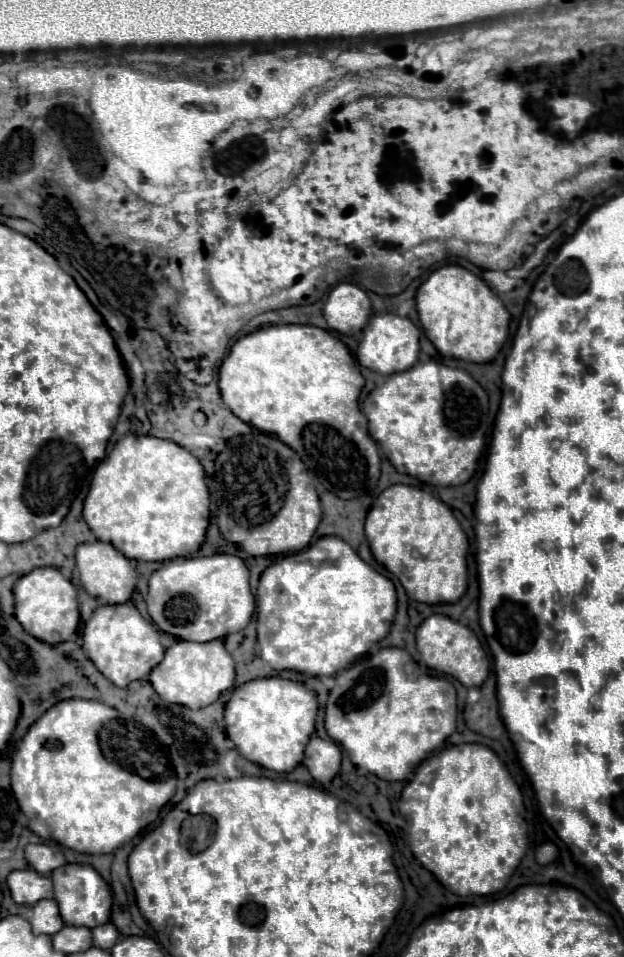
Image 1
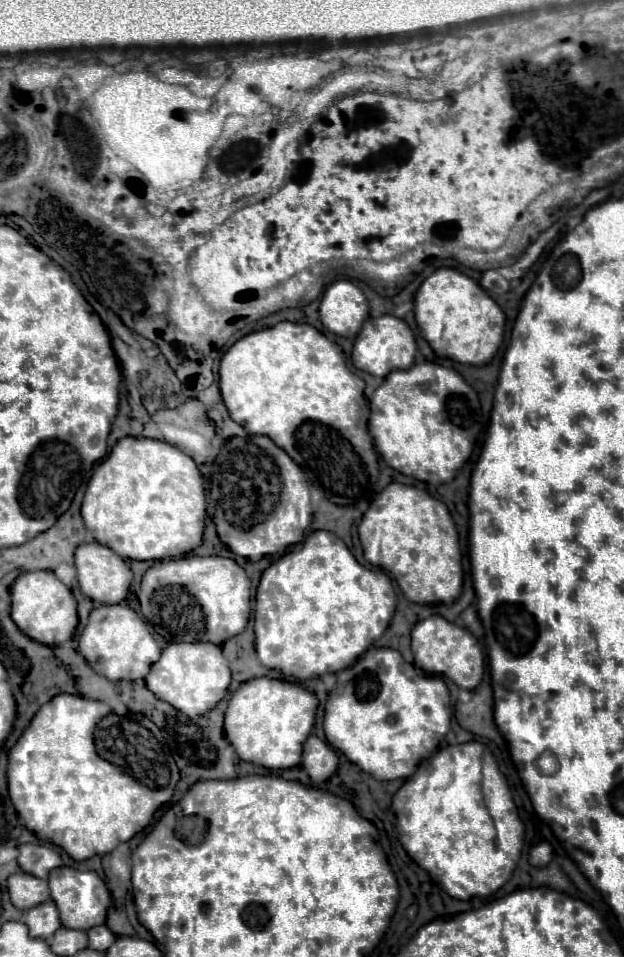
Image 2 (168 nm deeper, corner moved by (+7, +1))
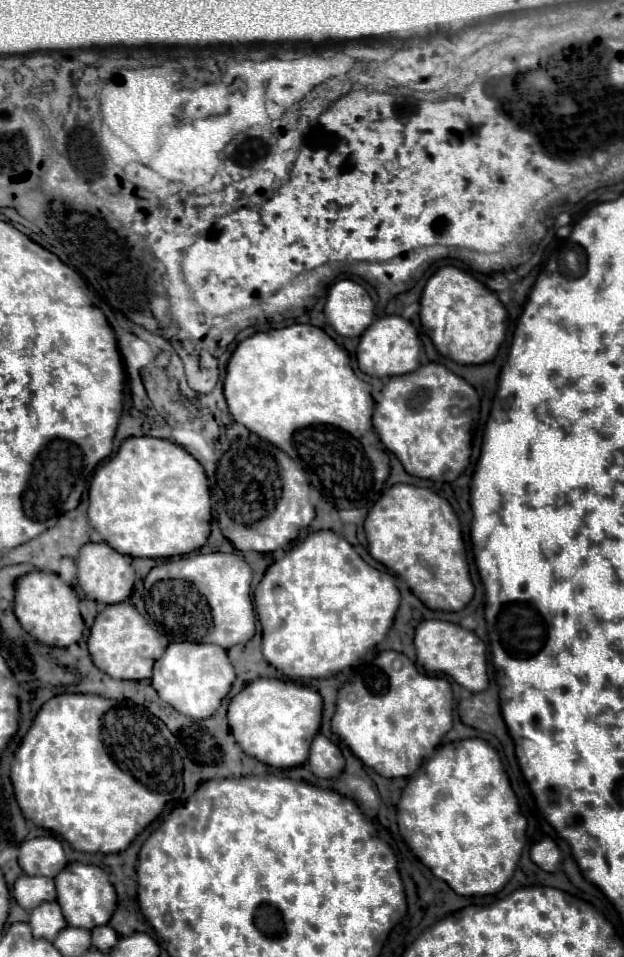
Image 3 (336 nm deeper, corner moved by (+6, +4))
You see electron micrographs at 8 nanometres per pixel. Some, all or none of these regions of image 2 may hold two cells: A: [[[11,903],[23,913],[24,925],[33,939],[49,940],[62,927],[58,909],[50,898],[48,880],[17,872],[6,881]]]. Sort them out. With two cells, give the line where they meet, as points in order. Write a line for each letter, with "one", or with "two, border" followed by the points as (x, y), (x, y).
A: two, border (50, 899), (32, 906), (23, 913)

